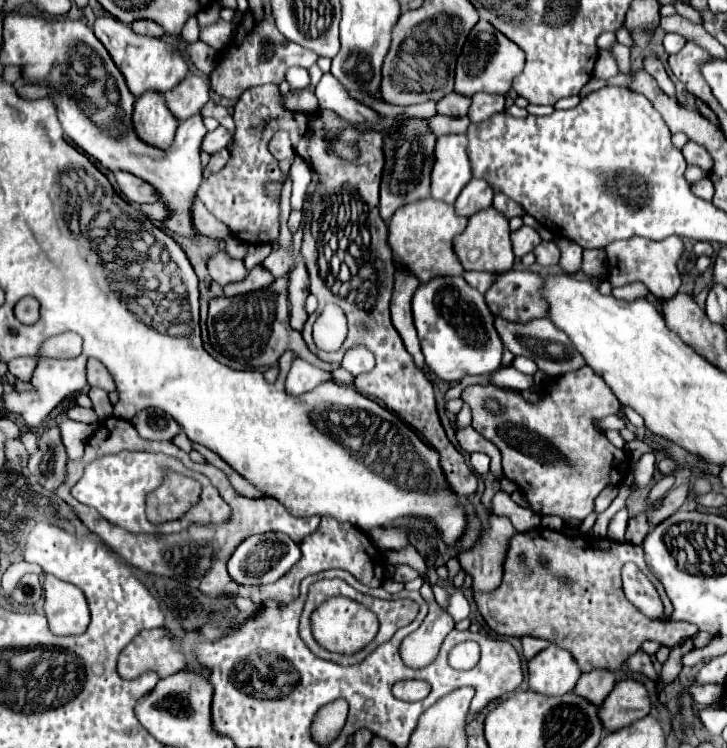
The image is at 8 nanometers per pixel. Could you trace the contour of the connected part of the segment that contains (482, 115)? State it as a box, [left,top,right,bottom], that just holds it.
[470,93,504,123]

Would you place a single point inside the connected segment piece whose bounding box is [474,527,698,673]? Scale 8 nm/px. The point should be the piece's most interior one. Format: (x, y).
(576, 600)

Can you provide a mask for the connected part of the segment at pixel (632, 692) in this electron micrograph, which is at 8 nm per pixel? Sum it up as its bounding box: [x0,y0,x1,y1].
[600,679,650,731]

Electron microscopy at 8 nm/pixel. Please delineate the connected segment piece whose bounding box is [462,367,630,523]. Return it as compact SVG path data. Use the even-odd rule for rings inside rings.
M580 367L578 371L552 379L550 383L566 383L566 385L550 385L536 403L528 403L522 397L522 393L508 391L496 385L468 385L462 391L462 401L468 403L472 409L472 427L500 449L504 477L508 477L518 485L518 489L530 501L532 511L536 511L538 515L558 515L560 519L564 519L564 523L570 521L580 523L594 511L594 499L598 497L598 493L612 483L622 485L630 467L626 451L616 449L606 439L604 431L596 427L600 419L620 411L620 401L616 399L612 389L604 383L604 379L596 375L590 367ZM486 397L498 399L508 407L508 411L502 413L500 417L492 417L482 407Z

